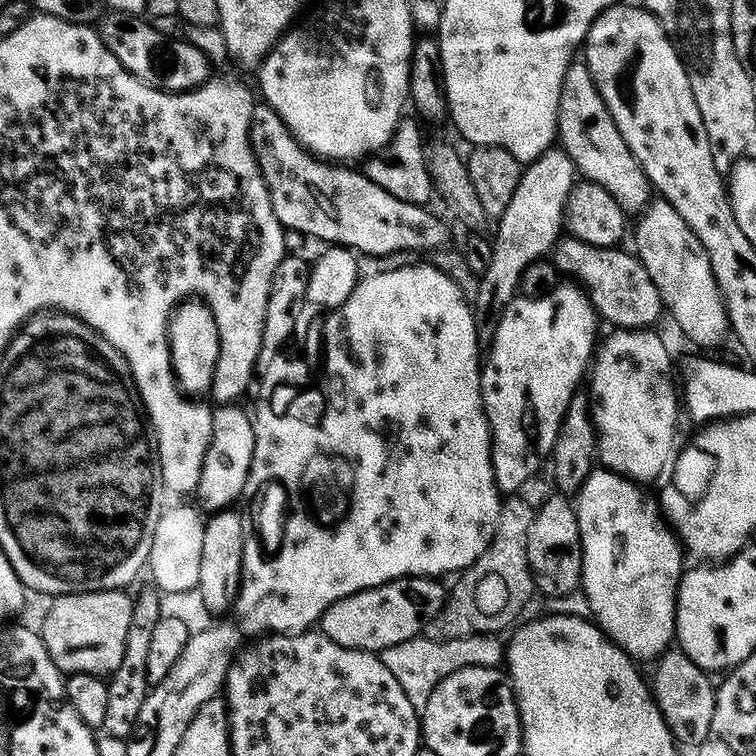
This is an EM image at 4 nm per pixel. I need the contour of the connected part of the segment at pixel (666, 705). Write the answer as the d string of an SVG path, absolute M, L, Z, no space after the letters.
M679 650L669 651L656 666L656 681L651 681L650 691L657 708L677 741L695 741L702 730L708 728L712 711L716 708L716 694L714 684L708 681L709 673Z

